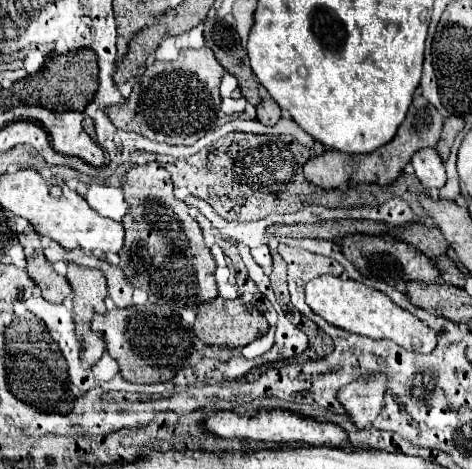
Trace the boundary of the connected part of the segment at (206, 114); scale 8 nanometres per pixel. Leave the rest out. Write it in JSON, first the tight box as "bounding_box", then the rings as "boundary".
{"bounding_box":[106,48,224,138],"boundary":[[[208,48],[184,50],[174,62],[154,62],[146,66],[144,74],[134,84],[130,98],[122,104],[108,106],[106,116],[114,126],[142,134],[144,138],[150,138],[154,134],[178,136],[206,132],[214,124],[216,112],[220,108],[218,88],[222,74],[224,68]]]}

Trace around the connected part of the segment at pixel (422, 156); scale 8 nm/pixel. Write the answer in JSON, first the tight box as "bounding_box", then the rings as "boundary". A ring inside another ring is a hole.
{"bounding_box":[412,148,446,188],"boundary":[[[422,148],[414,152],[412,166],[418,176],[418,180],[426,188],[442,188],[446,184],[446,172],[442,166],[442,160],[434,148]]]}

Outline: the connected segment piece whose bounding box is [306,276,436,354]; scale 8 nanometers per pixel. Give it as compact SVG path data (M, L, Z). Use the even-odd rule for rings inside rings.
M340 276L312 278L306 284L306 304L326 322L354 334L362 334L374 340L380 340L380 338L392 340L398 346L412 352L420 352L420 354L428 354L436 346L436 332L432 328L428 328L422 320L418 320L408 310L394 304L386 294L366 284L360 284L352 278L340 278Z

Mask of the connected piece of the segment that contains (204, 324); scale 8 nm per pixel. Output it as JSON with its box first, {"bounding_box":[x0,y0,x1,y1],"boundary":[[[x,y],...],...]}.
{"bounding_box":[194,296,268,346],"boundary":[[[222,296],[214,298],[212,302],[198,304],[196,306],[196,320],[194,320],[194,334],[204,344],[218,344],[218,346],[244,346],[252,342],[258,336],[264,336],[268,332],[266,318],[258,312],[248,308],[242,300],[224,300]]]}

